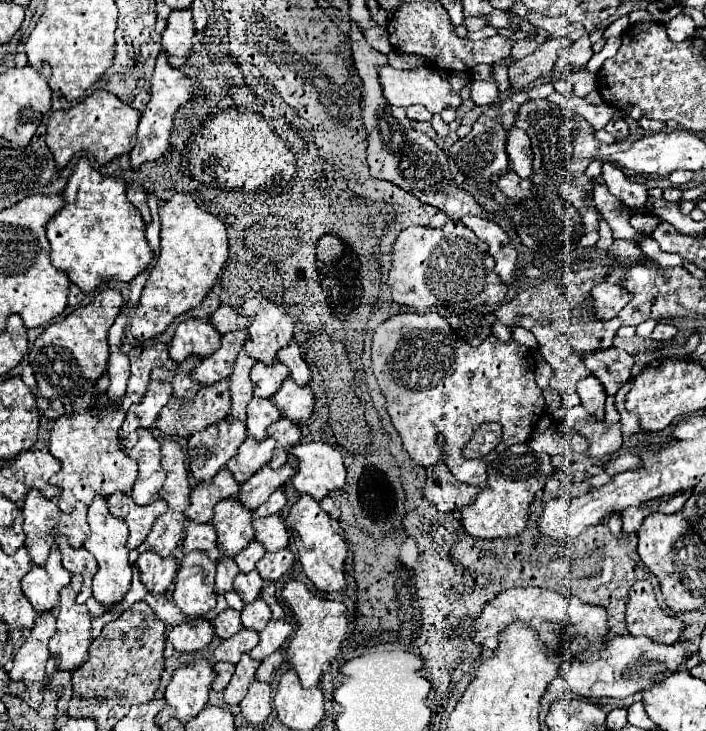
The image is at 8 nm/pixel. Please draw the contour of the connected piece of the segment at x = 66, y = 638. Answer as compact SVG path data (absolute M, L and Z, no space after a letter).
M75 574L59 594L57 608L57 632L49 642L49 650L59 658L59 670L75 670L87 660L89 644L91 644L91 616L87 606L75 602L83 586L83 578Z

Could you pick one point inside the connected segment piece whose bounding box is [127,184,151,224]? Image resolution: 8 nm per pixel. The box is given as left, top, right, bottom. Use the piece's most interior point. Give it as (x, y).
(137, 196)

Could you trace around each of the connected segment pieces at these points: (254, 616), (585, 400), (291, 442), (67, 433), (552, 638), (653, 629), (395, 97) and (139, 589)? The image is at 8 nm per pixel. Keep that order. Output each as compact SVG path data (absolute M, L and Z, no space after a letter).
M257 598L249 604L245 604L245 608L241 610L241 622L243 622L245 628L261 632L267 626L269 620L271 620L271 610L263 602L263 598Z
M587 376L585 380L581 380L577 384L577 392L581 396L581 406L593 414L597 420L603 420L605 416L605 388L601 386L601 382L597 382L595 376Z
M279 418L277 422L273 422L269 428L267 428L267 436L275 438L277 440L277 446L275 446L275 454L269 462L269 466L273 468L281 468L285 462L287 462L287 456L289 456L289 450L301 440L301 428L297 422L289 422L289 418Z
M107 394L97 396L95 404L83 412L63 414L55 420L49 452L61 462L61 472L51 478L53 486L61 488L59 508L63 512L71 512L77 500L91 504L95 494L109 496L117 490L129 492L137 478L137 462L133 462L123 450L123 442L119 438L119 428L125 422L125 410L119 400L107 398Z
M513 588L493 598L493 602L487 602L479 618L473 622L471 638L475 642L481 642L485 648L495 650L499 646L497 634L513 622L523 622L525 626L533 628L539 640L545 644L545 648L553 654L561 654L565 662L585 660L593 654L599 654L601 648L607 646L607 610L595 604L585 604L579 598L567 598L561 592L545 588Z
M649 580L637 582L629 596L625 618L633 636L649 636L661 644L673 644L681 638L683 624L667 612L661 612Z
M389 64L379 66L379 82L381 82L381 88L383 88L385 100L393 106L407 108L407 106L413 106L413 104L421 104L429 112L441 112L447 106L457 108L463 102L457 94L451 94L447 78L441 78L435 70L429 70L425 66L419 66L415 70L397 70L397 68L391 68Z
M131 564L131 568L133 568L133 580L131 580L131 588L129 588L129 592L125 594L125 598L123 598L123 602L121 604L117 604L115 608L113 608L113 612L109 612L109 614L105 614L105 618L101 620L101 622L93 622L93 626L95 626L95 632L93 632L93 636L97 636L99 632L101 632L101 628L99 626L103 626L107 620L111 620L111 618L115 618L117 614L121 614L123 610L127 610L127 608L131 608L137 600L143 600L145 598L145 594L147 594L147 590L145 590L145 584L141 582L141 576L139 576L139 570L135 568L135 564Z

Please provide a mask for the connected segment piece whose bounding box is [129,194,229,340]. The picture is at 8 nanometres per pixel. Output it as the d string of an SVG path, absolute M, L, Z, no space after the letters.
M189 194L171 196L161 208L161 250L141 300L131 312L129 328L137 340L161 334L175 316L201 304L227 262L227 228L211 212L199 208Z

